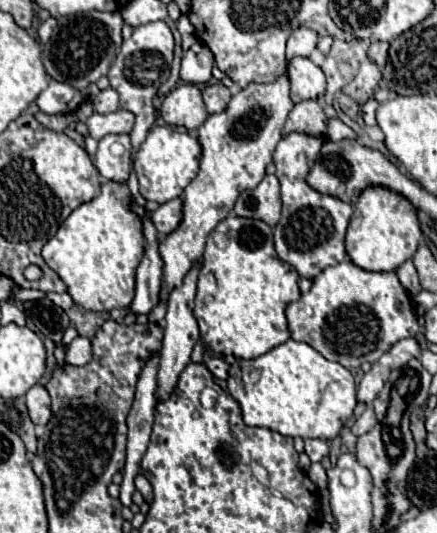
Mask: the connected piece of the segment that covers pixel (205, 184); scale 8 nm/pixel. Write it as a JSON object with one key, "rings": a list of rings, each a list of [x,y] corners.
{"rings":[[[282,76],[272,84],[248,84],[240,94],[232,96],[230,104],[220,114],[210,114],[198,128],[202,146],[200,170],[182,194],[182,222],[174,232],[160,240],[162,286],[158,298],[168,300],[176,286],[182,286],[186,274],[198,264],[204,252],[208,234],[234,208],[236,198],[250,188],[256,188],[264,178],[266,166],[272,162],[276,144],[282,138],[282,126],[294,102],[290,100],[288,78]]]}

